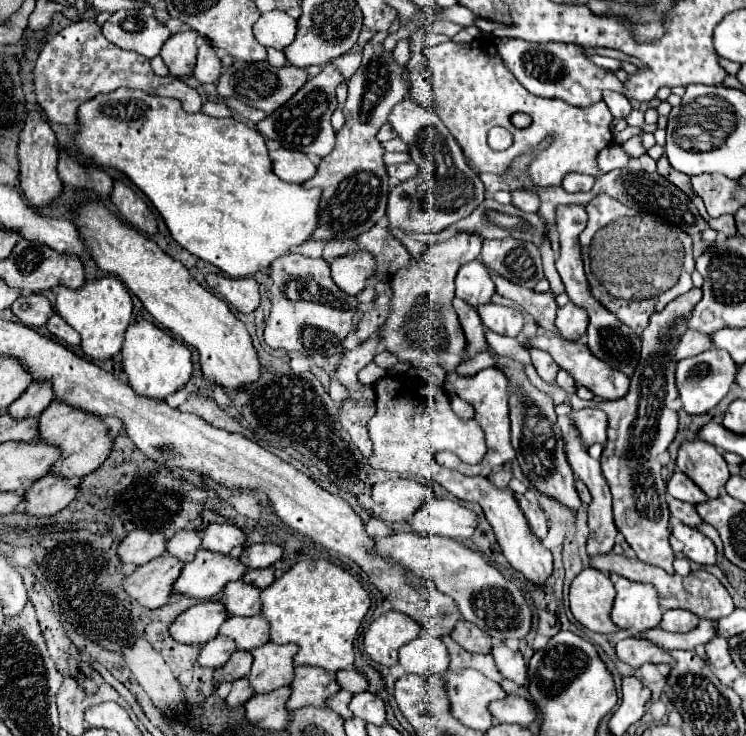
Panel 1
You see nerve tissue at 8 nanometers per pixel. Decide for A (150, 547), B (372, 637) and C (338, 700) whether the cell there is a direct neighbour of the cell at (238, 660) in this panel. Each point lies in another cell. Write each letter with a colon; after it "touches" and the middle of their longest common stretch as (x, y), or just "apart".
A: apart
B: apart
C: apart

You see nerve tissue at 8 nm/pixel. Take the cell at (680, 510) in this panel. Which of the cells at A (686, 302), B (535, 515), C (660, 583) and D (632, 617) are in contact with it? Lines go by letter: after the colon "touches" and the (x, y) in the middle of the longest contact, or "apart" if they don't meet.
A: touches (668, 506)
B: apart
C: apart
D: apart

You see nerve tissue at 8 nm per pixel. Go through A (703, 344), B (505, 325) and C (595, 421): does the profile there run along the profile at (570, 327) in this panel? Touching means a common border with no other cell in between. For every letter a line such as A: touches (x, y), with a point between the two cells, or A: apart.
A: apart
B: apart
C: apart

